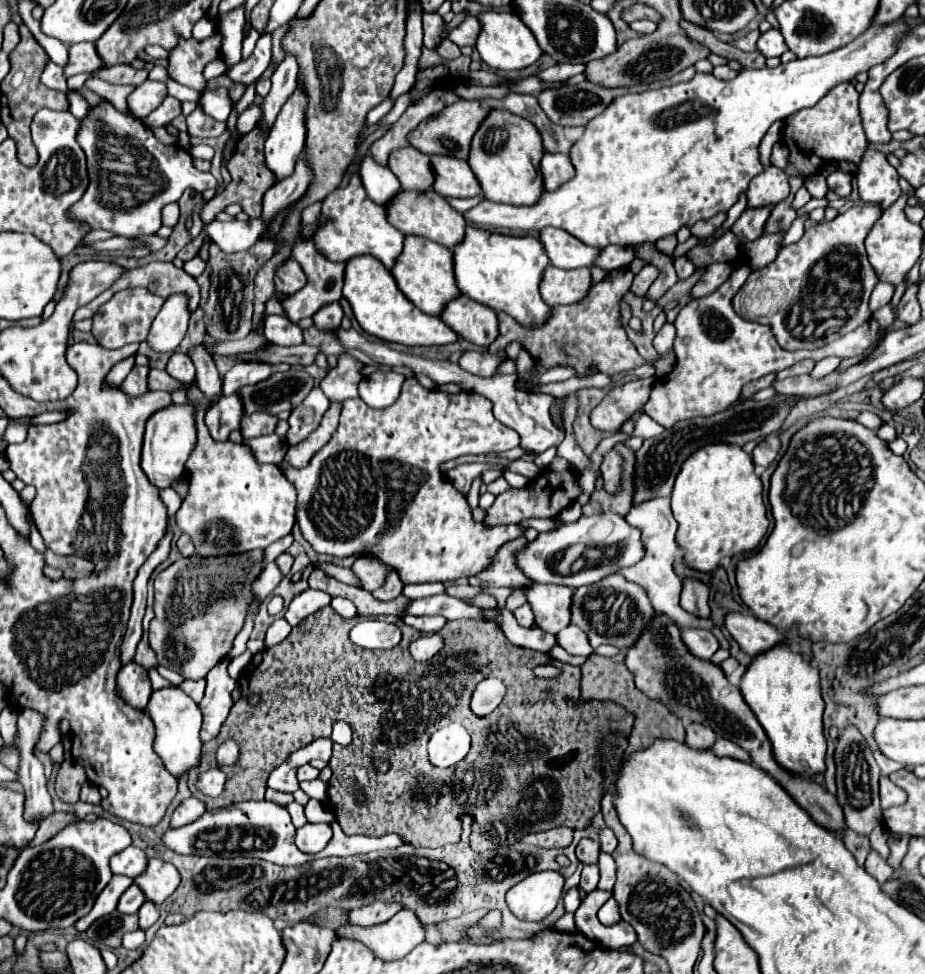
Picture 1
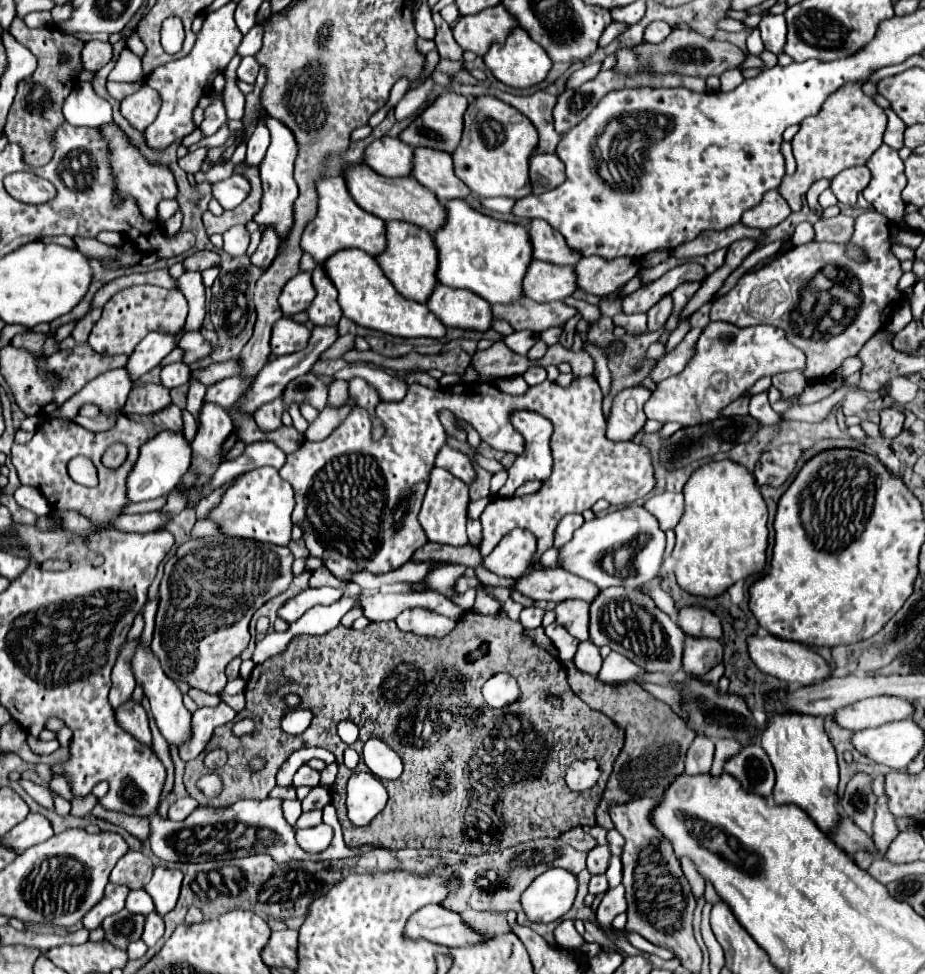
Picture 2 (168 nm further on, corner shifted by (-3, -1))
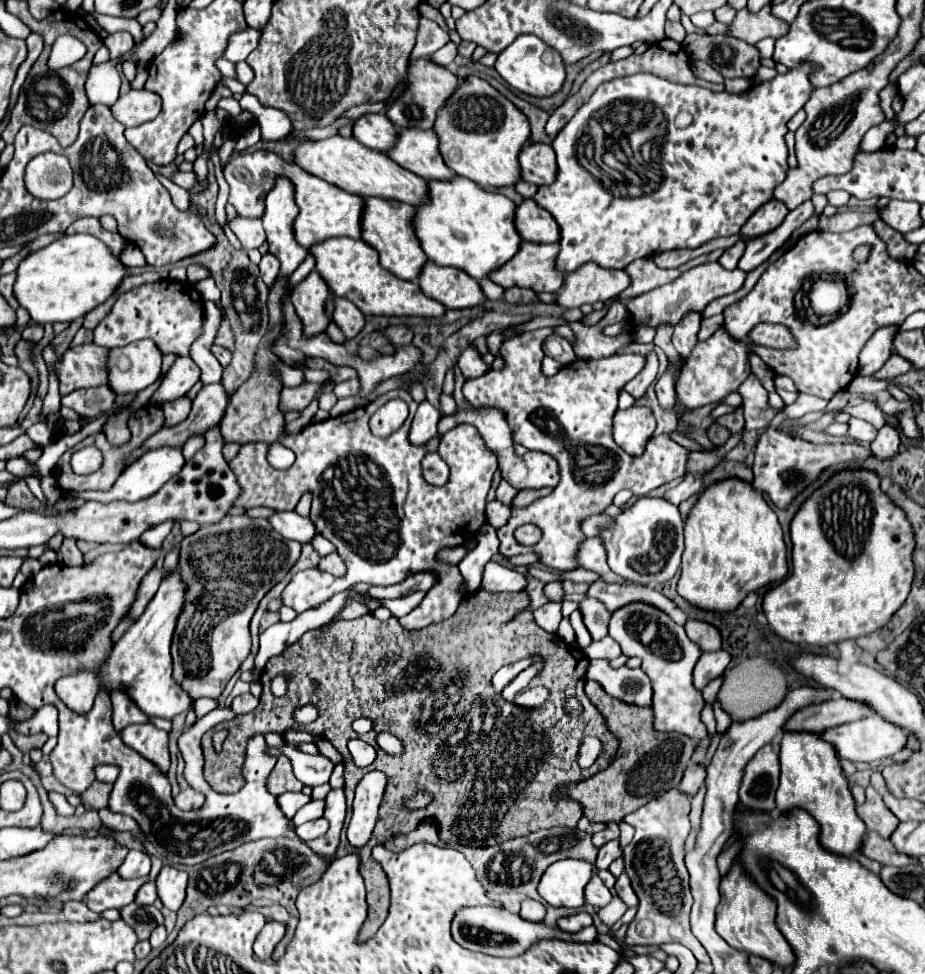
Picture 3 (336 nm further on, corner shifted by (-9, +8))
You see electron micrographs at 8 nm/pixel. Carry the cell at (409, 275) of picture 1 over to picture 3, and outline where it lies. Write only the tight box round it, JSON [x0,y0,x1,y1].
[363,197,427,281]

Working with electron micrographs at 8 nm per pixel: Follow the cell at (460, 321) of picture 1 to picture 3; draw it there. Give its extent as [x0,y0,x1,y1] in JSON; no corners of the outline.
[419,261,485,309]

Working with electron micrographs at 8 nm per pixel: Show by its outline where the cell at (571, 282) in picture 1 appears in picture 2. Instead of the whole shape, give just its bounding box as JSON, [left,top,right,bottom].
[523,260,575,302]

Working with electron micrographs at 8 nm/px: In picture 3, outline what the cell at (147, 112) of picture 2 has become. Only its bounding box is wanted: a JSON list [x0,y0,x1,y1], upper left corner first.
[111,89,161,127]

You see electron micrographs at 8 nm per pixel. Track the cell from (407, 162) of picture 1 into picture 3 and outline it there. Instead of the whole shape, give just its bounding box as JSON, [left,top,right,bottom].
[353,113,399,153]

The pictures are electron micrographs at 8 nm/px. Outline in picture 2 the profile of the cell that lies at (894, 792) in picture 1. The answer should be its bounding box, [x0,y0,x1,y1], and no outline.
[873,796,899,856]

